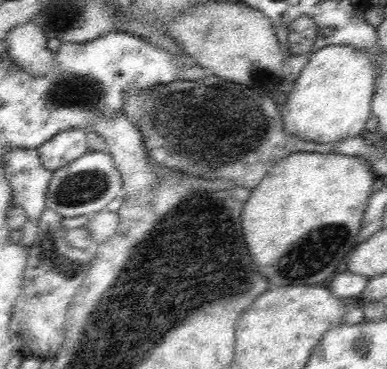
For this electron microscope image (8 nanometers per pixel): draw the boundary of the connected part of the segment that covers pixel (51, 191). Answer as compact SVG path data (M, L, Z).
M91 149L66 167L51 173L45 194L45 208L55 210L63 218L91 216L106 209L116 198L122 198L123 182L113 156L106 151Z

